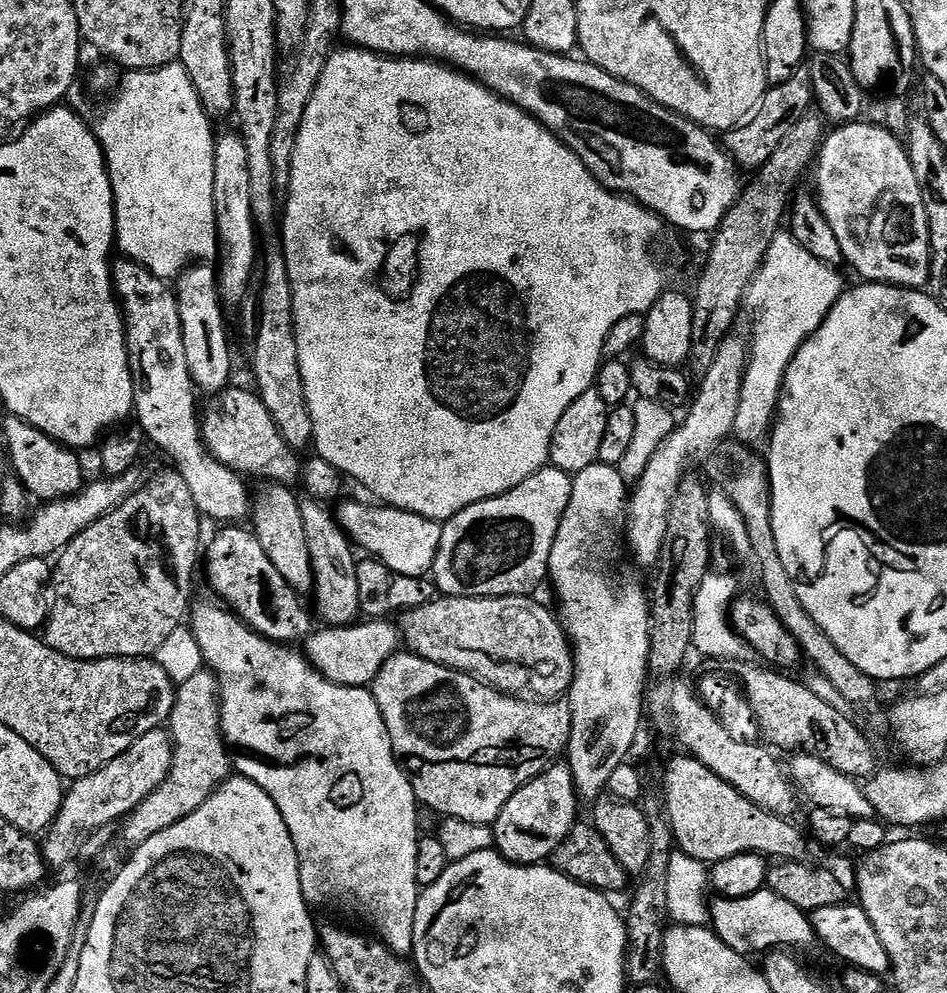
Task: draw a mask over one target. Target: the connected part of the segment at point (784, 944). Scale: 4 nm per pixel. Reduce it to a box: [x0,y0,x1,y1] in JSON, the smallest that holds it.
[710,890,817,958]

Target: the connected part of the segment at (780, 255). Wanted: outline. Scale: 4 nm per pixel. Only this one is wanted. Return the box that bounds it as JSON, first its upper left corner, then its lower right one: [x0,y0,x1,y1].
[734,231,846,446]

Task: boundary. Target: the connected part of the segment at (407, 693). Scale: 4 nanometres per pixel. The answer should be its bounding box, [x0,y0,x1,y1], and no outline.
[370,650,572,824]

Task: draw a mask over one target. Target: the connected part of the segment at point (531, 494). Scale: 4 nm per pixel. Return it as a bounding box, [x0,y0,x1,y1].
[434,466,573,596]

